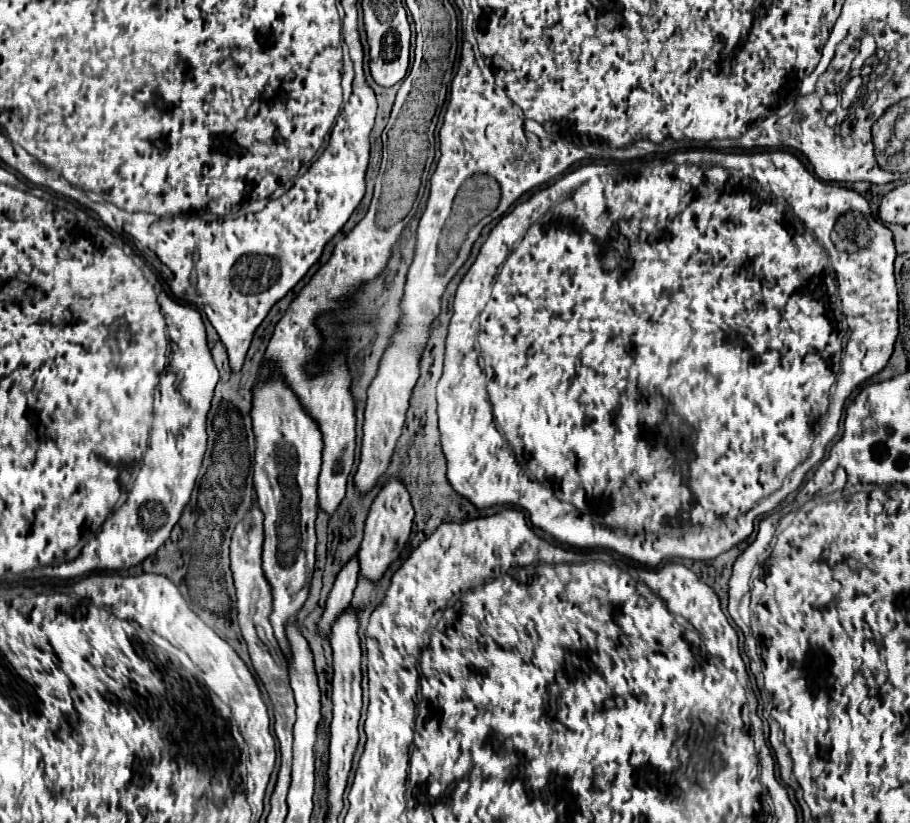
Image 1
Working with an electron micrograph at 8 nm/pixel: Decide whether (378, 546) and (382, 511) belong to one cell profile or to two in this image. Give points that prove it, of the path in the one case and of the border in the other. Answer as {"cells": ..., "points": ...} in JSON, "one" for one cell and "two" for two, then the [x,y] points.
{"cells":"one","points":[[378,529]]}

